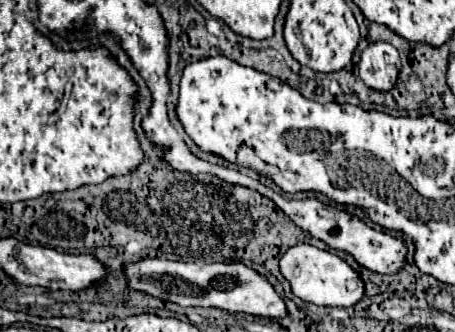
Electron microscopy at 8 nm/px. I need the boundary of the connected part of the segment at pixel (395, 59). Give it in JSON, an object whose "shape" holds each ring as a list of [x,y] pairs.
{"shape":[[[387,42],[369,44],[359,60],[359,76],[365,86],[389,92],[397,84],[397,76],[401,70],[401,58],[397,48]]]}

